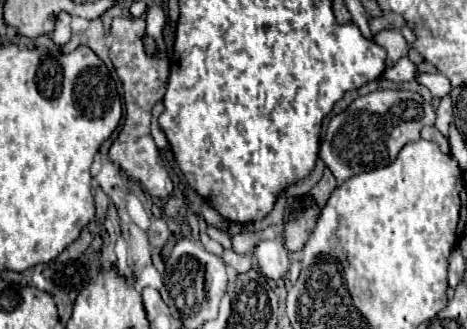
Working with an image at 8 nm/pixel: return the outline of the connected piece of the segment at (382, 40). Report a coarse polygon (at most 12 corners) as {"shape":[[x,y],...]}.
{"shape":[[396,29],[380,31],[374,41],[388,51],[392,67],[408,55],[408,43]]}

